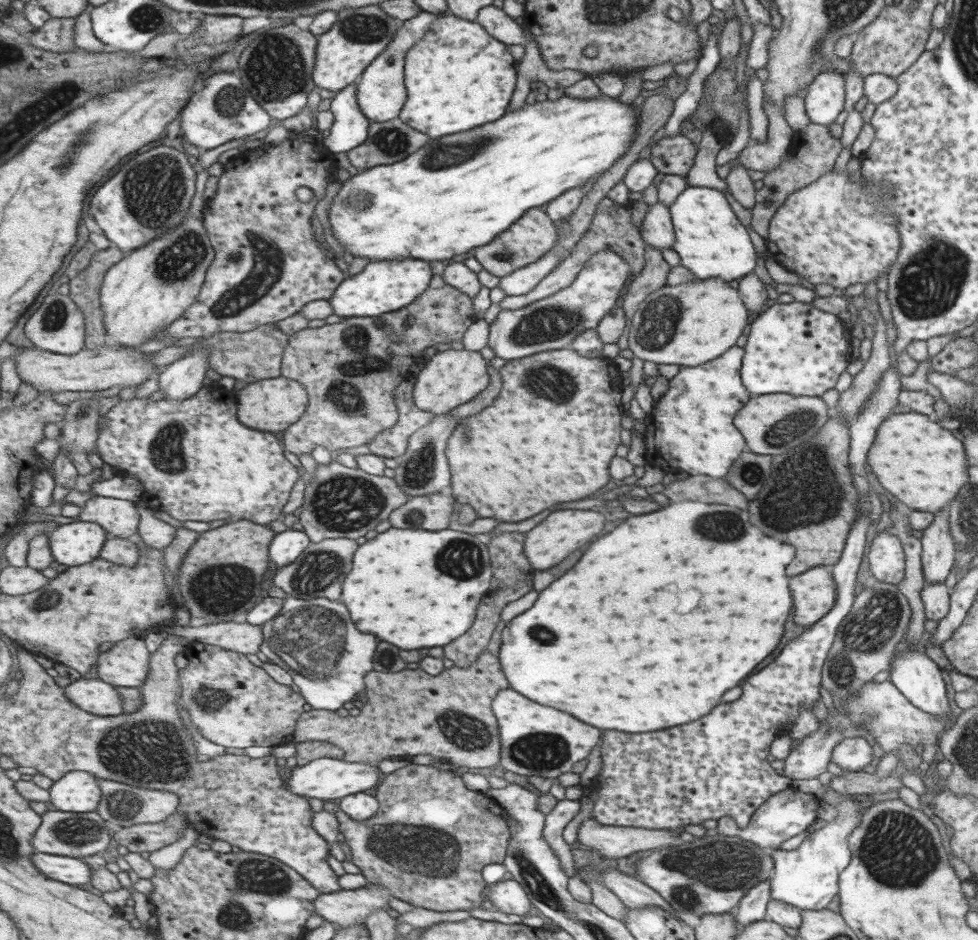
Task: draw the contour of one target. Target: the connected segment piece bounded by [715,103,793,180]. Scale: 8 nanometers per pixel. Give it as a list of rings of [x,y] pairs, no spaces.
[[[767,103],[763,108],[768,118],[768,127],[766,129],[766,140],[764,143],[747,143],[737,157],[721,166],[715,166],[717,177],[725,179],[730,166],[734,164],[743,165],[746,169],[759,170],[761,172],[769,171],[775,168],[790,153],[792,144],[793,130],[786,123],[779,107]]]

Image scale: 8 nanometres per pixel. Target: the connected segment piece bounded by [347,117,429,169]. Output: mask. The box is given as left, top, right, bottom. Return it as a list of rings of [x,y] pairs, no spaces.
[[[395,117],[387,122],[371,122],[369,138],[359,147],[354,148],[347,154],[354,167],[372,169],[377,165],[393,164],[407,158],[412,152],[416,152],[424,144],[427,144],[427,136],[421,132],[411,130],[407,124],[403,124],[401,119]]]

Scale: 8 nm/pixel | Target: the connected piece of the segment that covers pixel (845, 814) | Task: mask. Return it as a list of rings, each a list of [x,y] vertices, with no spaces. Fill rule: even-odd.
[[[850,800],[837,803],[833,806],[837,811],[837,817],[831,821],[818,823],[816,826],[809,829],[808,835],[799,844],[799,847],[794,850],[774,849],[770,851],[770,856],[773,856],[773,876],[770,877],[770,899],[778,900],[789,904],[799,910],[821,910],[831,902],[831,898],[837,894],[837,876],[841,870],[847,866],[850,861],[850,850],[847,846],[847,836],[860,823],[859,805],[857,801]]]

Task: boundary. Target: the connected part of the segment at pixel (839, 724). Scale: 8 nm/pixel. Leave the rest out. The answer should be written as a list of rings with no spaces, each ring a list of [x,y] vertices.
[[[871,680],[865,683],[858,690],[858,694],[855,693],[844,707],[847,714],[836,713],[825,717],[823,722],[819,722],[819,727],[815,731],[795,741],[791,752],[783,759],[783,767],[780,769],[785,776],[791,780],[816,778],[821,772],[826,771],[832,751],[838,743],[841,743],[844,738],[864,737],[866,732],[874,738],[874,742],[877,742],[884,753],[895,752],[901,744],[909,744],[912,747],[922,744],[923,760],[932,760],[935,748],[940,743],[941,733],[951,725],[949,719],[940,719],[912,706],[896,685],[888,680],[882,682]]]

